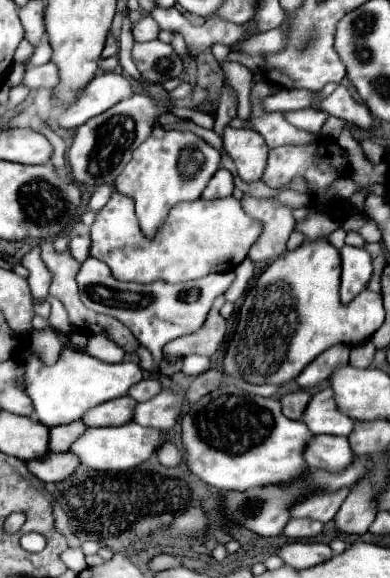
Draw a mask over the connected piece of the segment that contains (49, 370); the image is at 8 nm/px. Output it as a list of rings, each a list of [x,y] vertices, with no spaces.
[[[25,342],[21,344],[21,352],[23,352],[21,354],[23,364],[25,364],[27,394],[33,400],[37,420],[49,428],[81,420],[83,414],[91,410],[93,406],[127,396],[127,390],[143,380],[141,366],[131,360],[109,364],[89,354],[77,354],[73,350],[63,350],[57,364],[45,366],[37,356],[29,354],[29,350],[25,348]]]

